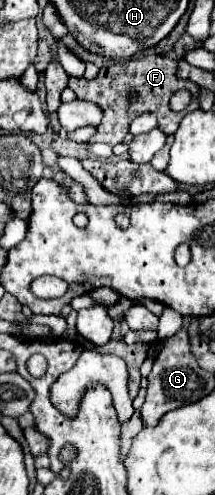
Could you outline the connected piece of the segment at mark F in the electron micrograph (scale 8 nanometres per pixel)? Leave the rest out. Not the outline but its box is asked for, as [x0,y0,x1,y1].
[68,54,198,144]

